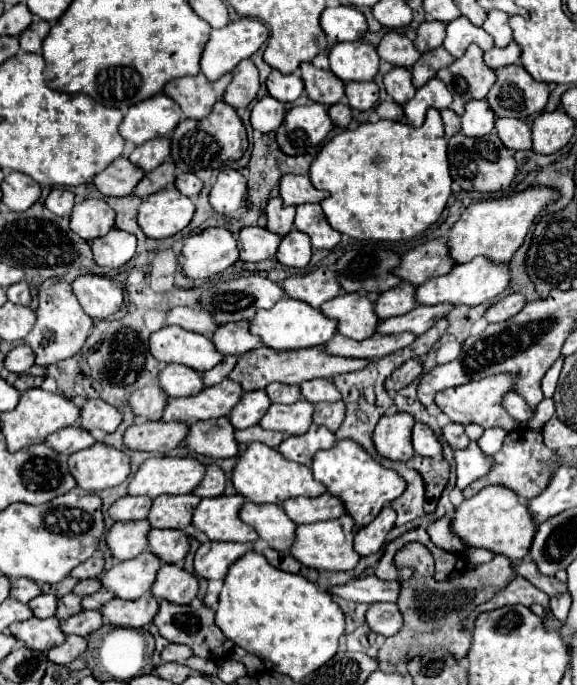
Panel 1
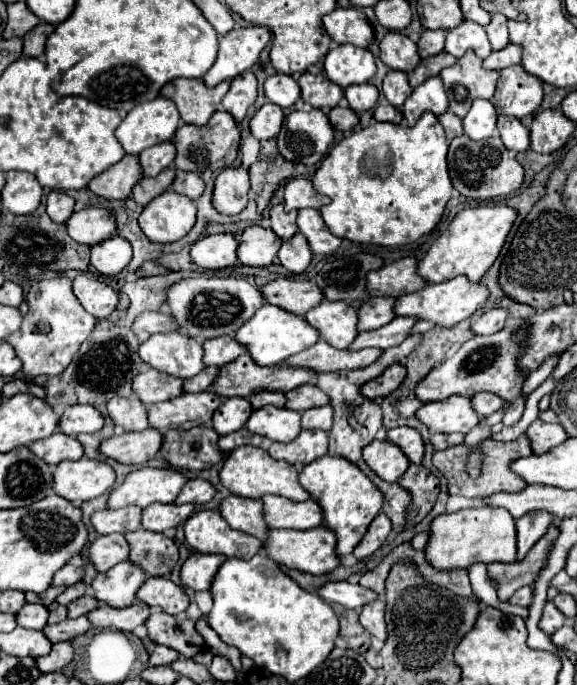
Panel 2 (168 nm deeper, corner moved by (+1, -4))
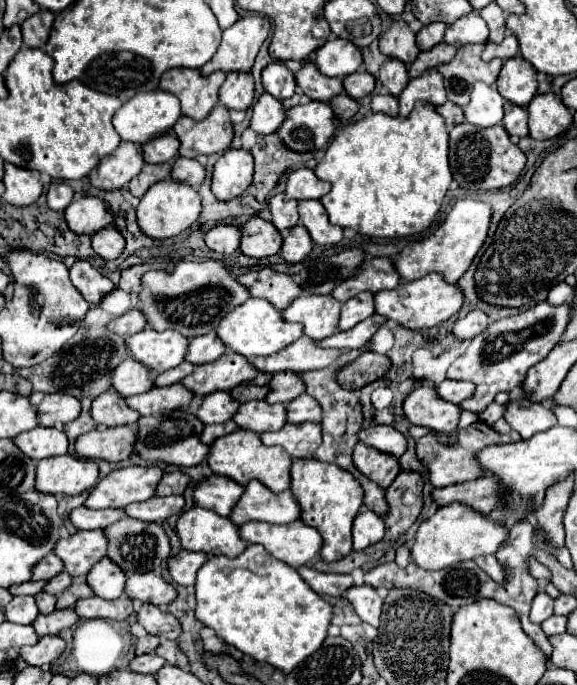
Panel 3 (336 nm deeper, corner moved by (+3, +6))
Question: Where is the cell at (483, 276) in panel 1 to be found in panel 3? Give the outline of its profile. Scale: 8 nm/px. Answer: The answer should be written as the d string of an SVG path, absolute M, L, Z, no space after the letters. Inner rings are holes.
M430 273L416 281L402 281L392 291L376 293L374 303L376 303L376 313L386 319L398 321L400 325L410 329L428 329L456 315L464 305L464 293L456 283L444 281L440 273Z

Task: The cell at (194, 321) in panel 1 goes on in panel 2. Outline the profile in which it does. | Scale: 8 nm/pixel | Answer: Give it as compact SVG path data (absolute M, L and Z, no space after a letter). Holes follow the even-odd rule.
M144 311L132 323L134 335L140 335L140 333L154 335L154 333L168 333L168 331L176 331L176 329L178 329L178 325L174 323L174 319L160 311Z

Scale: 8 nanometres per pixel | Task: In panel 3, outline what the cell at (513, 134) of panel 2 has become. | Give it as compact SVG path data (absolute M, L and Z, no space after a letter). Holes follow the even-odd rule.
M508 101L504 103L502 125L508 131L508 135L514 139L528 137L528 113L514 103L508 103Z

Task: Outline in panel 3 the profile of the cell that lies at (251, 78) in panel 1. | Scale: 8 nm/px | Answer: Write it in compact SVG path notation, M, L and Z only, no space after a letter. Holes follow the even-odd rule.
M232 71L220 87L220 103L228 109L246 111L254 103L254 79L250 71Z

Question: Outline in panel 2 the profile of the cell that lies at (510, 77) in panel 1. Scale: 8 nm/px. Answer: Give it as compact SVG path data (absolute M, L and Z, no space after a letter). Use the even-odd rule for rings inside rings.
M514 65L500 71L492 101L502 115L522 119L524 115L532 115L538 111L542 95L542 81L530 75L522 65Z

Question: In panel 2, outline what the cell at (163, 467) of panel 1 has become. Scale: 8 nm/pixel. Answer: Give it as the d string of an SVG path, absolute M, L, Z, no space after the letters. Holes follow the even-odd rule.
M144 467L126 475L124 483L112 489L106 509L136 505L140 509L152 503L172 503L188 479L174 469Z

